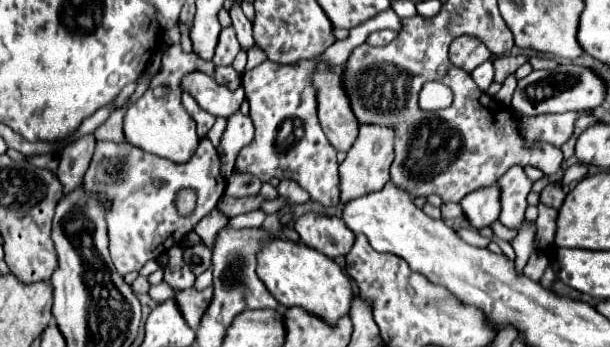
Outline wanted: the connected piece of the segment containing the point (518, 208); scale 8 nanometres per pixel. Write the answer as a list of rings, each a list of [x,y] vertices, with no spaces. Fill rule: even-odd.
[[[512,167],[508,173],[504,173],[498,179],[500,187],[500,203],[502,203],[502,213],[500,221],[506,227],[518,229],[524,221],[524,211],[526,211],[526,197],[532,191],[532,181],[526,177],[522,167]]]

